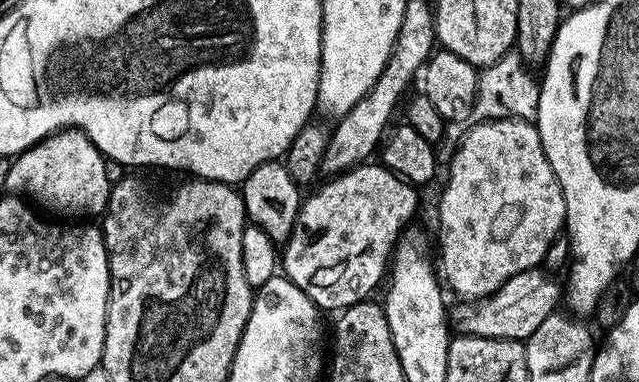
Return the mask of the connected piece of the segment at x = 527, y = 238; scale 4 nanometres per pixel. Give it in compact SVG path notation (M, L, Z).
M504 118L498 122L479 122L468 128L465 139L452 151L447 166L449 179L441 190L441 203L437 206L437 222L441 225L439 266L447 286L449 281L450 288L461 300L476 300L495 293L511 276L544 263L547 248L565 225L565 201L561 185L543 152L536 125L523 124L519 118Z

